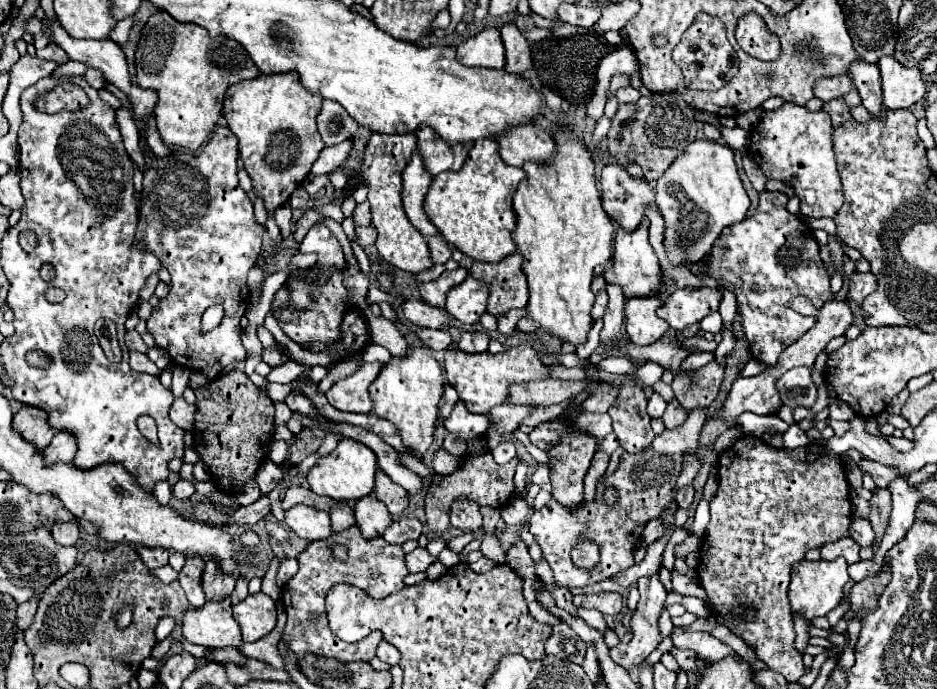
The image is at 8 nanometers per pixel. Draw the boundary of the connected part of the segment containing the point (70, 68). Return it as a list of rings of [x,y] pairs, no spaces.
[[[69,61],[54,70],[51,76],[58,79],[61,77],[82,76],[86,70],[87,66],[84,63],[78,61]]]

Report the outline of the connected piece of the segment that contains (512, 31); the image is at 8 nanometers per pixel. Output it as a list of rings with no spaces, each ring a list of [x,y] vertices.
[[[504,24],[500,34],[502,34],[504,52],[506,52],[504,70],[510,74],[524,74],[532,64],[530,46],[526,38],[520,34],[520,30],[514,24]]]

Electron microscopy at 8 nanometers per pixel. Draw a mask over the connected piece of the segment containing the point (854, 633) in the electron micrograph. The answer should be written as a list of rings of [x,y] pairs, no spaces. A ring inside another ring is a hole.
[[[853,617],[848,621],[848,634],[850,638],[850,642],[848,644],[848,648],[851,648],[855,651],[855,644],[858,640],[858,636],[861,630],[861,621],[858,617]]]

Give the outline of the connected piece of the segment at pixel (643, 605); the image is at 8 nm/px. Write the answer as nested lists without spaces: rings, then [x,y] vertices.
[[[658,574],[654,576],[646,576],[646,578],[640,578],[638,582],[638,592],[640,592],[640,600],[638,600],[638,608],[634,610],[634,616],[630,620],[630,628],[632,628],[632,640],[628,644],[620,642],[618,646],[610,648],[610,656],[616,664],[624,666],[624,668],[630,668],[630,666],[636,666],[640,662],[644,662],[652,650],[656,650],[656,646],[662,642],[662,634],[660,634],[660,628],[658,628],[658,618],[664,610],[664,604],[666,604],[666,590],[662,586],[662,582],[658,580]]]

